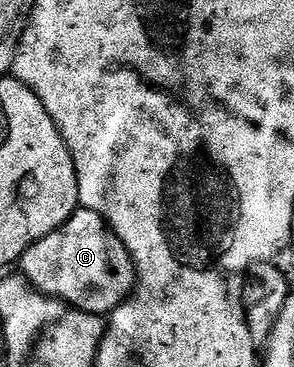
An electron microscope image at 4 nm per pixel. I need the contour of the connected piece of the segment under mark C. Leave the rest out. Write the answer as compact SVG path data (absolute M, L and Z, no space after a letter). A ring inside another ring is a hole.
M79 207L66 224L40 238L22 255L20 272L34 291L103 318L109 317L136 291L134 263L128 250L118 235L107 228L100 214L84 207Z

